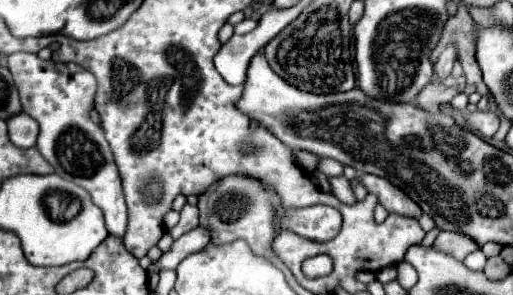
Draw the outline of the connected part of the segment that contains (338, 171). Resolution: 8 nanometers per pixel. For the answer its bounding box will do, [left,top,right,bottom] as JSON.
[318,159,344,177]

